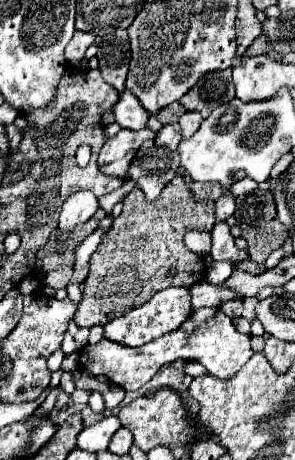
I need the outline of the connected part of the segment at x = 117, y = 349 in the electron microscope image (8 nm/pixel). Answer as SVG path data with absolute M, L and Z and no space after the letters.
M199 308L193 310L193 314L181 324L179 330L163 334L161 338L155 338L149 344L143 344L139 348L121 346L113 340L103 338L97 344L87 344L79 352L79 364L89 376L107 376L113 384L121 386L123 390L139 390L145 382L149 382L161 366L171 364L173 360L187 360L187 362L199 362L207 368L211 376L217 378L231 378L235 376L255 354L251 348L251 334L241 334L235 330L231 318L221 308Z

